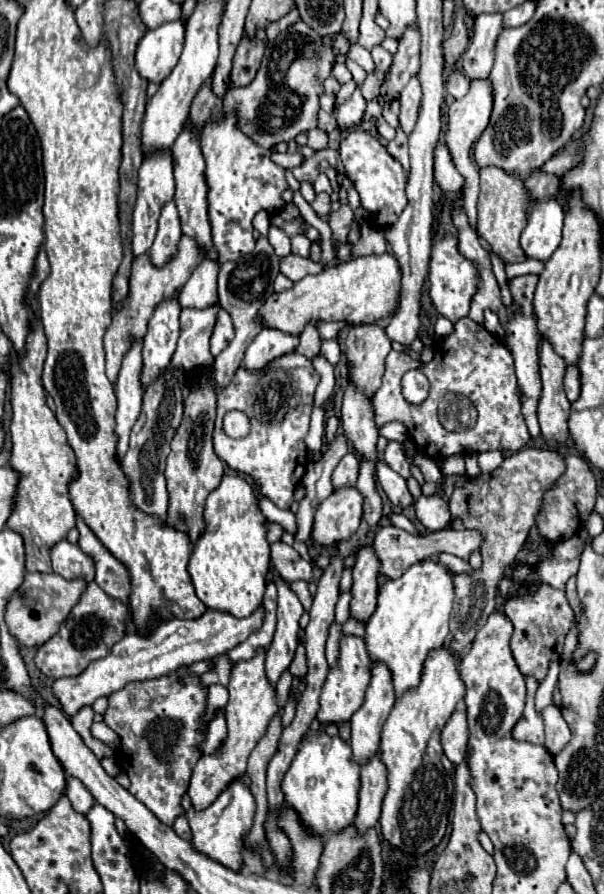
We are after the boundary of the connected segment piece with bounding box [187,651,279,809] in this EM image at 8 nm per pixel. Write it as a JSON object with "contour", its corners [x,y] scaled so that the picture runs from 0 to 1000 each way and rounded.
{"contour":[[[425,728],[416,737],[409,737],[402,742],[389,742],[376,773],[379,773],[379,786],[373,791],[373,804],[376,804],[379,820],[353,845],[329,847],[329,851],[316,865],[320,876],[313,876],[310,887],[313,887],[313,891],[320,891],[323,905],[346,903],[389,869],[406,865],[412,842],[422,838],[429,827],[442,820],[445,806],[462,798],[459,773],[455,773],[455,768],[449,768],[442,755],[439,755],[439,728]]]}

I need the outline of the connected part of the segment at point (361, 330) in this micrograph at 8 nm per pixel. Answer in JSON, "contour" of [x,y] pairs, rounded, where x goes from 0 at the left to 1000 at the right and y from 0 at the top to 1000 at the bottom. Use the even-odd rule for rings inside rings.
{"contour":[[[568,361],[578,366],[571,381],[571,397],[581,406],[581,426],[618,442],[631,433],[631,422],[637,415],[637,399],[649,391],[649,381],[641,379],[637,366],[618,361]]]}

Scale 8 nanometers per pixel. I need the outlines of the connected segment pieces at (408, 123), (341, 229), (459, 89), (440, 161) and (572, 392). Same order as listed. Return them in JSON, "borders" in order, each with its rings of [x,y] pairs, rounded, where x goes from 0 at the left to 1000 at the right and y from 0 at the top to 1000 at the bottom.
{"borders":[[[[684,86],[674,97],[664,102],[661,115],[664,115],[664,144],[677,151],[687,144],[690,138],[690,129],[694,129],[694,113],[697,113],[697,97],[694,97],[694,88]]],[[[565,232],[561,236],[548,238],[545,243],[545,252],[551,256],[551,270],[575,270],[575,261],[578,261],[578,252],[584,249],[588,240],[578,232]]],[[[747,77],[747,79],[740,82],[737,100],[740,100],[740,104],[743,104],[747,109],[763,111],[763,109],[770,109],[773,102],[776,102],[776,88],[767,84],[763,77]]],[[[724,160],[720,167],[720,202],[730,207],[733,220],[740,225],[767,216],[770,201],[753,188],[742,166],[730,164],[730,160]]],[[[945,406],[945,408],[939,408],[939,415],[935,415],[935,442],[939,442],[942,451],[959,446],[959,437],[962,437],[959,413],[952,406]]]]}

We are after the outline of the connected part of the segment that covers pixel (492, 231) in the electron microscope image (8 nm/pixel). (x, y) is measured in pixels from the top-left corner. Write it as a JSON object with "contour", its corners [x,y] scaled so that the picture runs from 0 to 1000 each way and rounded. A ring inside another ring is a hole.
{"contour":[[[796,187],[796,216],[793,216],[793,263],[800,263],[813,276],[836,290],[836,294],[866,292],[866,279],[859,276],[859,265],[866,254],[873,252],[873,234],[876,234],[876,218],[866,202],[829,187]]]}

